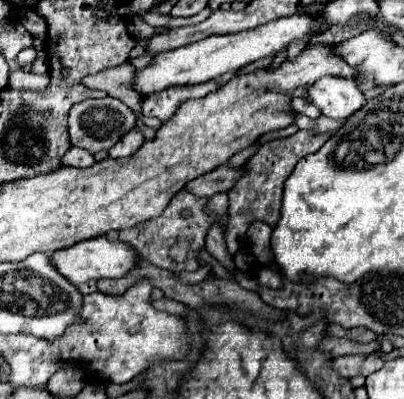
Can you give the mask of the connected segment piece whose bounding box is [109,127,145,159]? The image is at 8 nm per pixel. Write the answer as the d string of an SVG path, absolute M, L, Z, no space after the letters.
M133 127L129 133L125 133L125 137L121 137L121 141L117 145L113 145L113 149L109 149L109 157L119 159L119 157L129 157L133 155L141 145L143 145L143 133Z

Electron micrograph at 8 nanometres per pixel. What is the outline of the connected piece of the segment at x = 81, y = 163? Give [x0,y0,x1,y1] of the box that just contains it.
[61,147,95,167]

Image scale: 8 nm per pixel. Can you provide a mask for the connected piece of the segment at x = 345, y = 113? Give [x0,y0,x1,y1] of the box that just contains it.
[309,77,365,119]

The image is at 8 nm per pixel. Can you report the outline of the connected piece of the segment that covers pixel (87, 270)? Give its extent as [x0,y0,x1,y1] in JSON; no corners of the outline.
[49,237,139,285]

